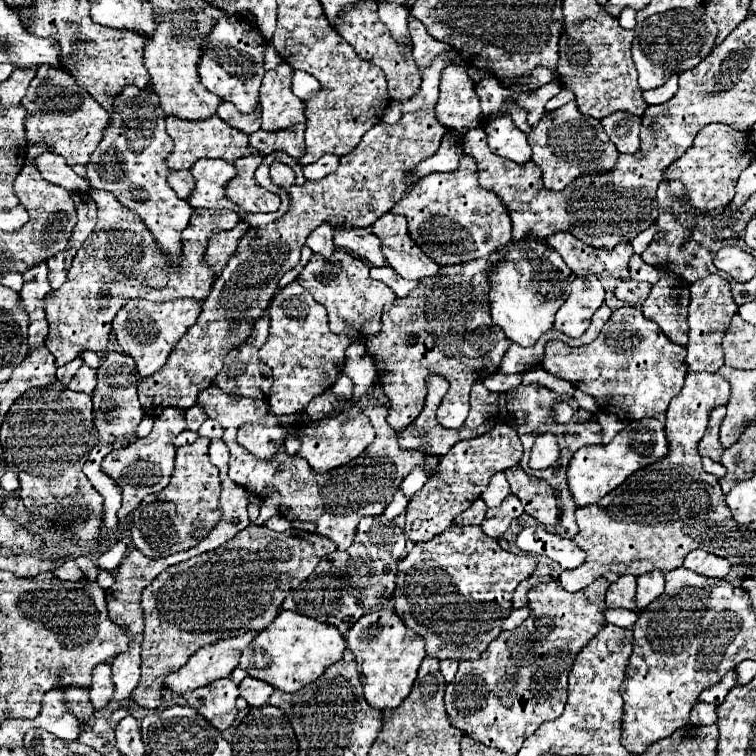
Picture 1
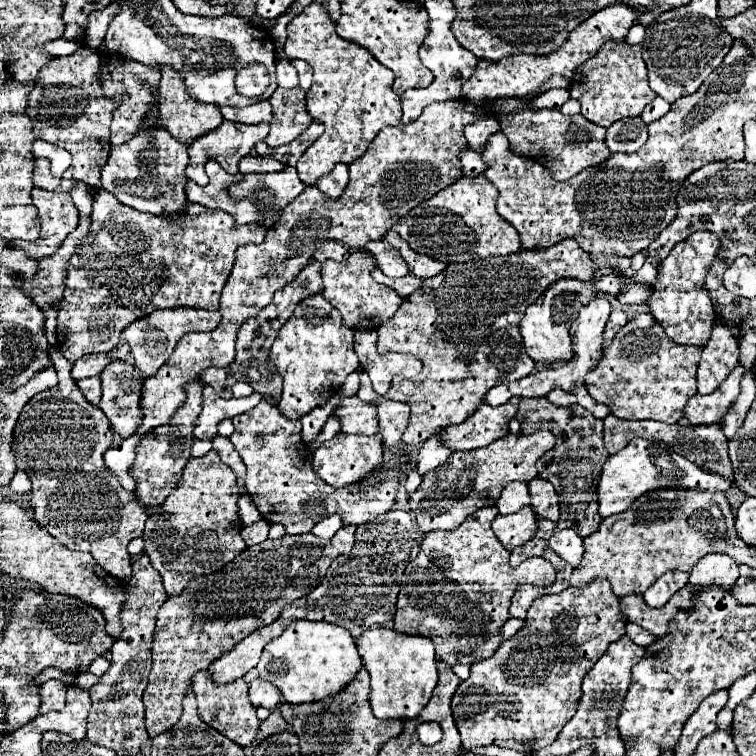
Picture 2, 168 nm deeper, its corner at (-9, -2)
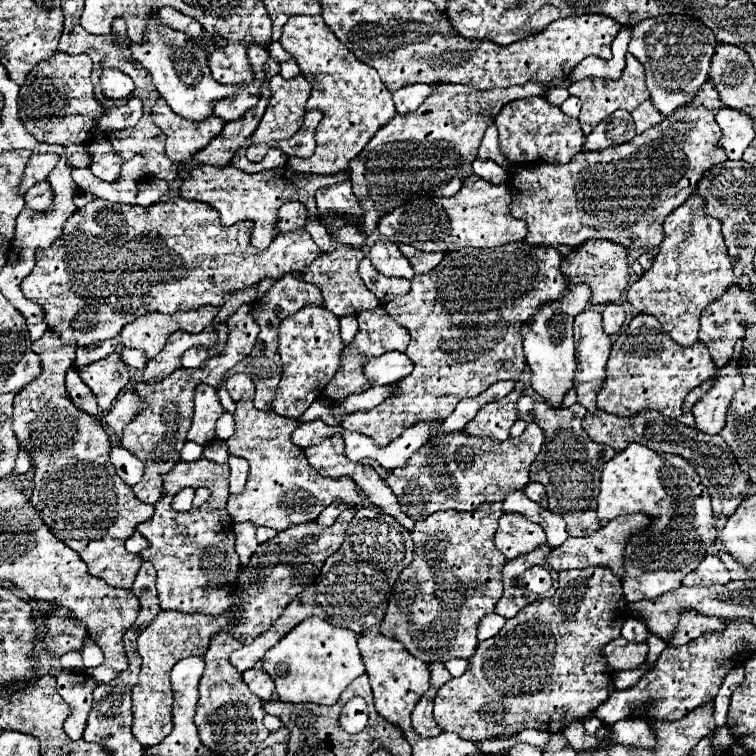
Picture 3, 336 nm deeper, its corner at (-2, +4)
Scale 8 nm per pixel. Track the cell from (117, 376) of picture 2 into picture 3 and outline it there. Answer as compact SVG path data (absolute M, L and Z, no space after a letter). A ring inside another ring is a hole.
M112 353L92 365L86 365L78 369L82 381L92 389L92 393L98 399L98 407L102 411L108 411L112 407L112 401L128 387L130 383L130 371L120 359L118 353Z

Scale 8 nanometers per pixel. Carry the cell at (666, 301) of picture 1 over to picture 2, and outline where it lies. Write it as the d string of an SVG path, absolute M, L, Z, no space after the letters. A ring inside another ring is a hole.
M709 231L693 233L689 239L677 243L671 253L659 263L659 281L653 285L655 295L649 299L651 315L663 325L665 333L679 345L697 345L707 343L711 323L715 321L715 311L709 299L709 293L703 289L707 269L717 253L719 239Z

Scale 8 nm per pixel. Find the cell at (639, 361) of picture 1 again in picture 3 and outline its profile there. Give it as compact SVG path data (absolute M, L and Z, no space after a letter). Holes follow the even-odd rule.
M636 315L626 331L632 333L620 333L614 339L606 365L606 381L598 393L598 409L620 417L630 417L632 413L640 413L640 409L656 409L672 419L680 417L688 391L716 377L716 365L708 347L702 341L690 347L672 341L652 315Z

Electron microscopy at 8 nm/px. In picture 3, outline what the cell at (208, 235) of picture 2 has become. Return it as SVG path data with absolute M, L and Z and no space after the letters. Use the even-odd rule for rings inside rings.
M184 197L150 207L94 199L64 223L62 235L48 249L36 251L34 271L20 287L30 301L42 307L48 329L58 333L62 341L90 345L116 337L128 323L152 311L172 315L204 305L222 307L228 293L256 285L264 277L284 277L286 273L300 271L322 255L304 229L278 233L268 249L252 247L250 233L252 223L240 221L232 227L224 227L216 209Z

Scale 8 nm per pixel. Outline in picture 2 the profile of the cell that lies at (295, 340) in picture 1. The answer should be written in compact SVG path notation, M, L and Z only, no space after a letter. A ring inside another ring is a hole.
M323 295L305 297L293 311L291 319L281 327L269 359L283 377L283 395L279 411L287 419L301 419L329 397L337 395L349 373L359 369L359 357L353 349L353 331L343 327L339 311Z

